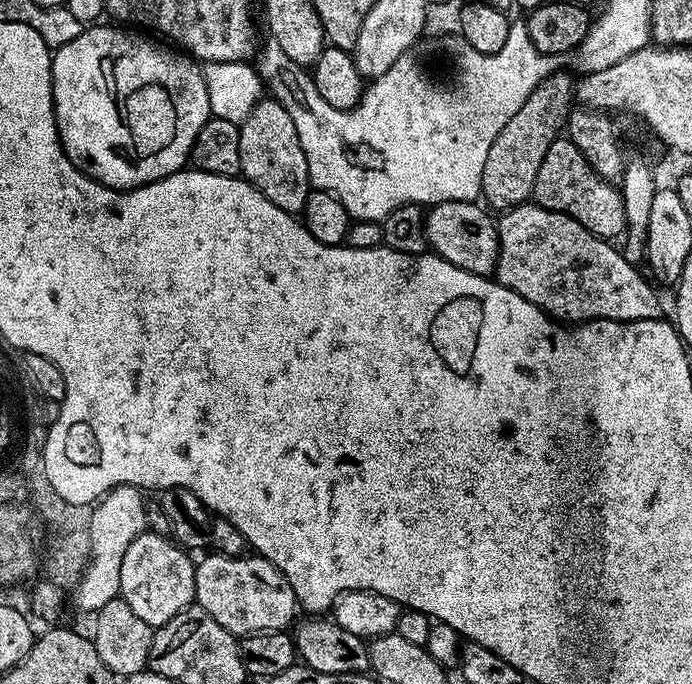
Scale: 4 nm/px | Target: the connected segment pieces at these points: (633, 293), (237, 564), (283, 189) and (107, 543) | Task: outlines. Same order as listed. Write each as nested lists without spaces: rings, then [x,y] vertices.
[[[535,202],[519,204],[501,211],[499,216],[496,233],[500,239],[500,249],[494,279],[496,283],[514,290],[514,294],[526,298],[526,302],[538,306],[541,312],[548,313],[560,322],[627,322],[641,318],[658,320],[665,315],[664,308],[660,305],[659,294],[644,281],[645,273],[640,273],[641,269],[637,265],[627,261],[619,247],[613,246],[600,236],[595,236],[574,218],[561,212],[546,210]]]
[[[213,551],[211,555],[195,561],[194,604],[199,611],[210,614],[231,636],[243,638],[259,632],[283,632],[288,623],[291,625],[297,619],[296,595],[278,566],[259,554],[224,556]]]
[[[261,98],[239,126],[238,151],[242,154],[243,179],[263,199],[274,202],[274,206],[293,214],[303,213],[310,191],[306,154],[298,130],[294,130],[294,122],[290,114],[286,114],[286,106],[271,98]]]
[[[120,484],[105,493],[93,507],[90,518],[92,559],[87,565],[80,584],[74,589],[76,604],[84,612],[95,614],[106,602],[117,599],[120,594],[123,555],[134,538],[147,531],[147,503],[143,491],[129,484]]]

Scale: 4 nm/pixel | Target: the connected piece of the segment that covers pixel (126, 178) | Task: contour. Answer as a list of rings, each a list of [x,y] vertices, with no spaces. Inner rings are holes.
[[[88,26],[80,31],[78,38],[74,38],[74,42],[66,42],[66,46],[55,49],[52,58],[52,105],[54,106],[54,114],[56,115],[56,129],[60,135],[60,141],[64,147],[64,153],[67,154],[70,163],[75,166],[80,172],[85,172],[89,178],[98,181],[99,184],[104,184],[108,188],[119,188],[121,190],[127,190],[130,188],[140,188],[144,184],[149,184],[150,182],[158,182],[162,178],[166,178],[170,174],[181,171],[189,163],[192,147],[194,146],[194,138],[198,138],[198,130],[202,130],[202,126],[209,120],[212,116],[212,111],[210,110],[210,98],[206,94],[206,82],[204,81],[204,73],[202,71],[201,65],[197,63],[191,55],[181,54],[179,51],[176,52],[163,52],[160,48],[155,48],[150,41],[144,36],[139,36],[139,31],[136,30],[125,30],[120,26],[112,26],[116,28],[100,28],[101,26]]]

